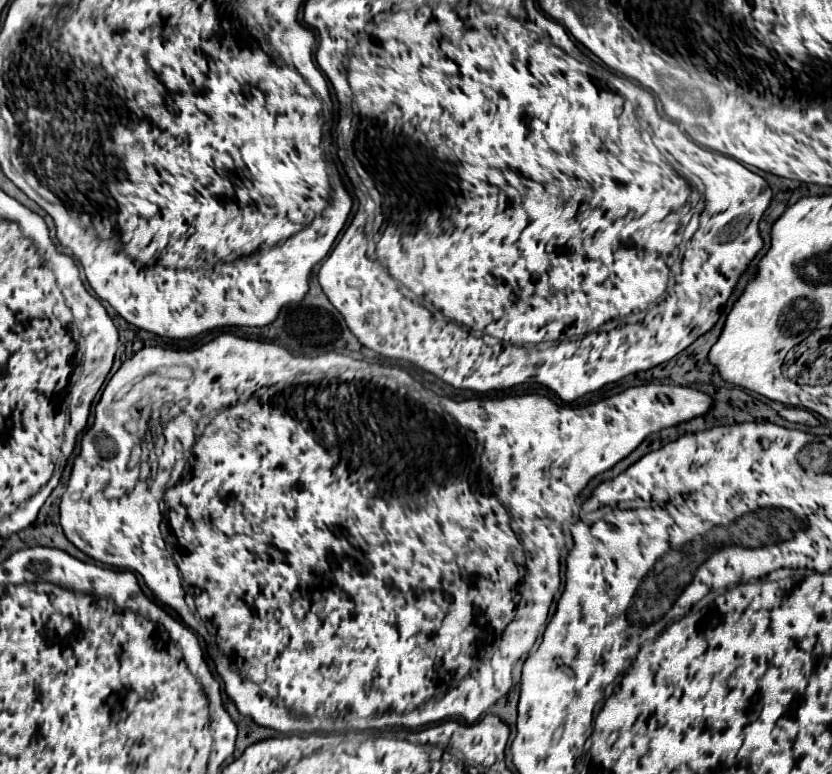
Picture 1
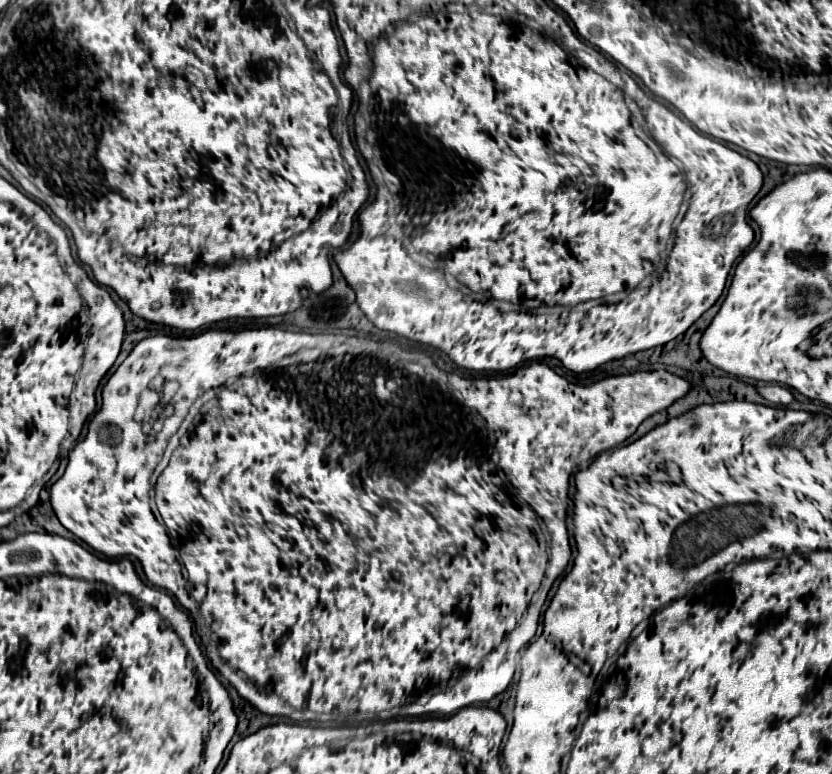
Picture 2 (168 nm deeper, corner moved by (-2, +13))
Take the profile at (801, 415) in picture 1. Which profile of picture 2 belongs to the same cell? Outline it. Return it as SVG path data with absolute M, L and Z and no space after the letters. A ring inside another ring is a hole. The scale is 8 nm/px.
M774 384L760 386L760 388L758 388L758 394L760 394L762 398L766 398L768 402L772 402L772 404L782 404L782 406L788 406L788 404L794 400L792 394L790 394L790 390L782 388L782 386L774 386Z

